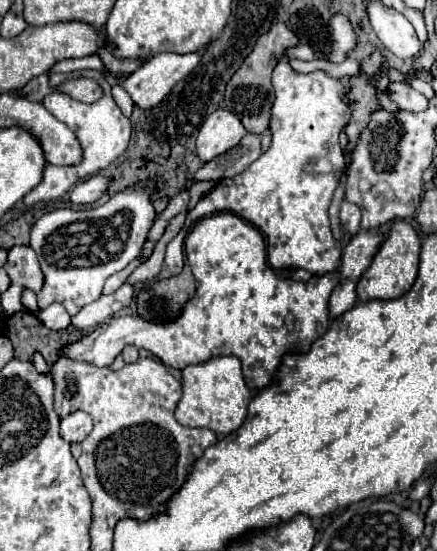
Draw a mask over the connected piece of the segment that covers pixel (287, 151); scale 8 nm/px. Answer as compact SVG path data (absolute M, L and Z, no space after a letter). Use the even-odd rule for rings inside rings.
M281 57L273 69L273 89L275 89L275 101L271 105L271 121L269 121L269 129L271 129L271 147L261 153L261 157L249 165L249 169L245 169L241 175L229 179L229 181L221 181L215 185L215 189L211 193L207 193L189 213L185 219L183 229L177 233L177 237L167 245L167 255L165 255L165 265L169 267L169 271L173 275L179 275L185 263L183 257L183 241L189 233L189 225L195 223L201 217L207 217L211 213L217 211L233 211L239 217L243 217L245 221L249 221L251 225L255 225L267 239L267 259L269 265L273 269L283 269L283 267L297 267L297 269L307 269L313 275L325 275L331 273L339 267L341 261L341 249L339 243L333 239L331 235L331 227L329 227L329 203L333 197L333 191L339 183L339 177L343 173L343 149L339 145L339 139L323 139L323 137L331 137L331 135L341 135L341 131L345 129L345 125L349 123L351 117L351 101L345 93L345 85L341 83L341 79L331 79L325 71L313 71L313 73L297 73L291 69L289 65L289 57ZM315 139L321 139L319 145L315 147ZM315 151L319 153L333 153L339 151L339 169L331 169L331 173L307 173L305 165L321 159L315 157Z

